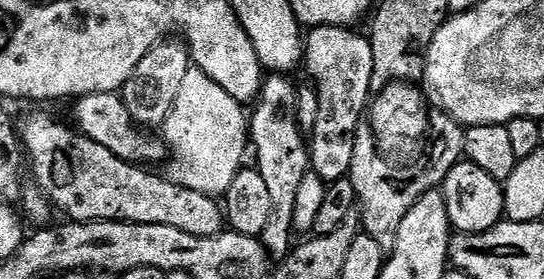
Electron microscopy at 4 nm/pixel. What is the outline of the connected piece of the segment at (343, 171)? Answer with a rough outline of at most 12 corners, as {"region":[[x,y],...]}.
{"region":[[314,26],[302,66],[318,92],[311,173],[349,177],[373,97],[374,52],[346,26]]}

